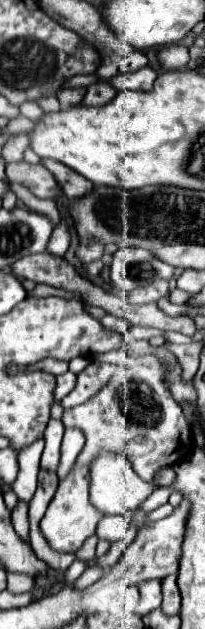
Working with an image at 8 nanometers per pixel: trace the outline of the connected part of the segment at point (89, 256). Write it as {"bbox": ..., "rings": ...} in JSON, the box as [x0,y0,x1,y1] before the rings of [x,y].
{"bbox":[77,243,109,263],"rings":[[[93,243],[93,245],[89,245],[89,247],[81,245],[81,247],[77,249],[77,255],[79,255],[79,259],[81,259],[83,263],[95,261],[95,259],[103,259],[103,261],[109,261],[109,257],[105,255],[105,251],[103,251],[101,243]]]}

